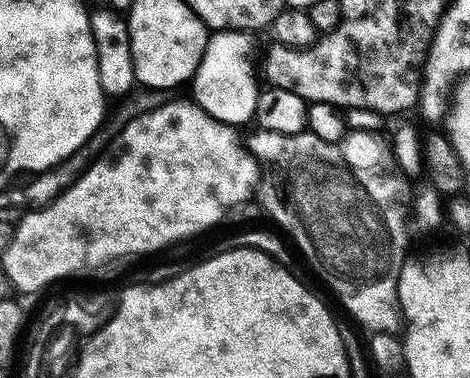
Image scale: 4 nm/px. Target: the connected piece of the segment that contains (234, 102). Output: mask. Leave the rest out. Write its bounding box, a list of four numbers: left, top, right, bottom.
[191,31,259,126]

